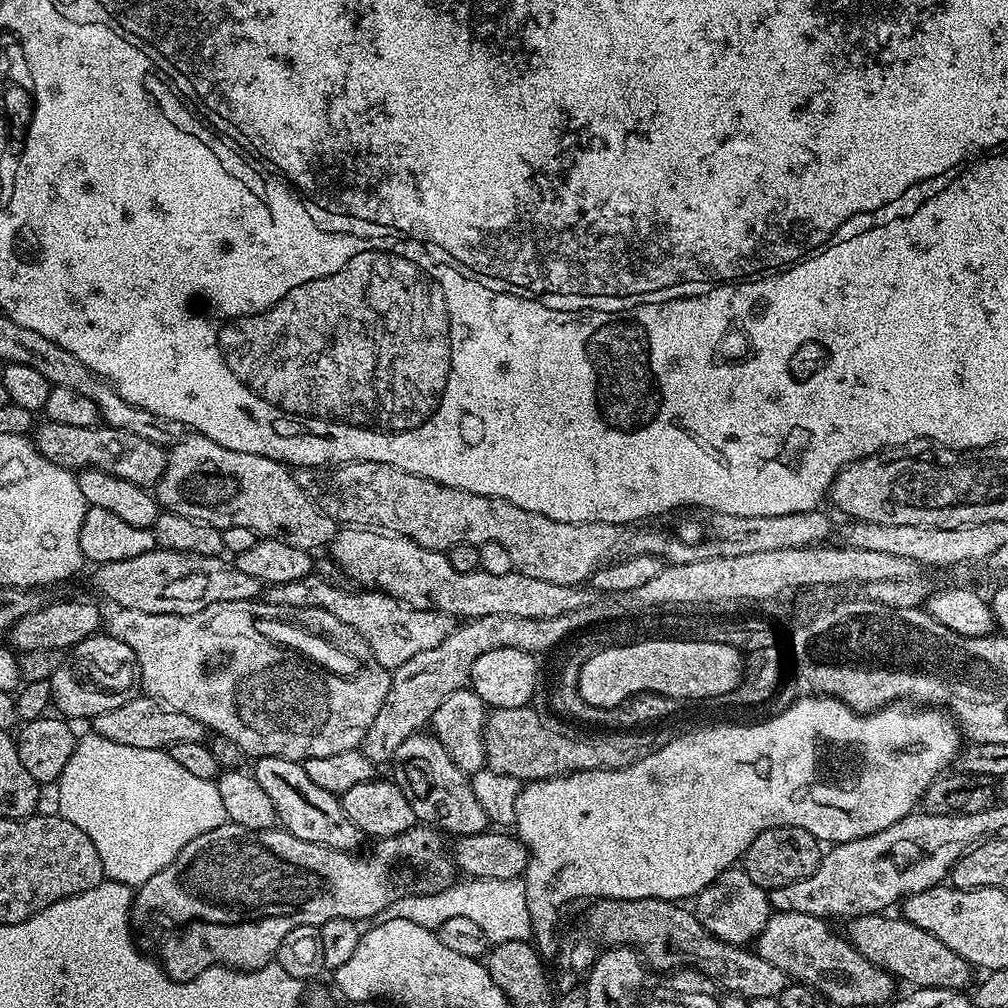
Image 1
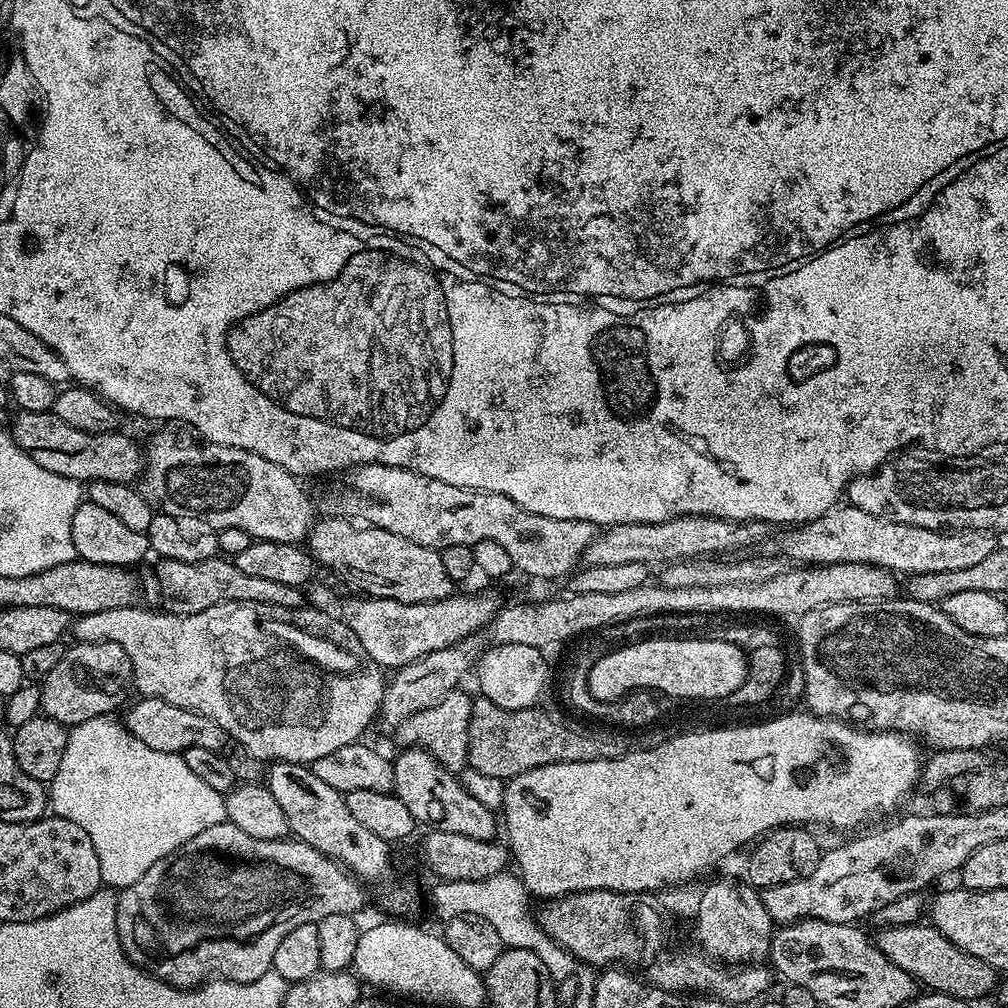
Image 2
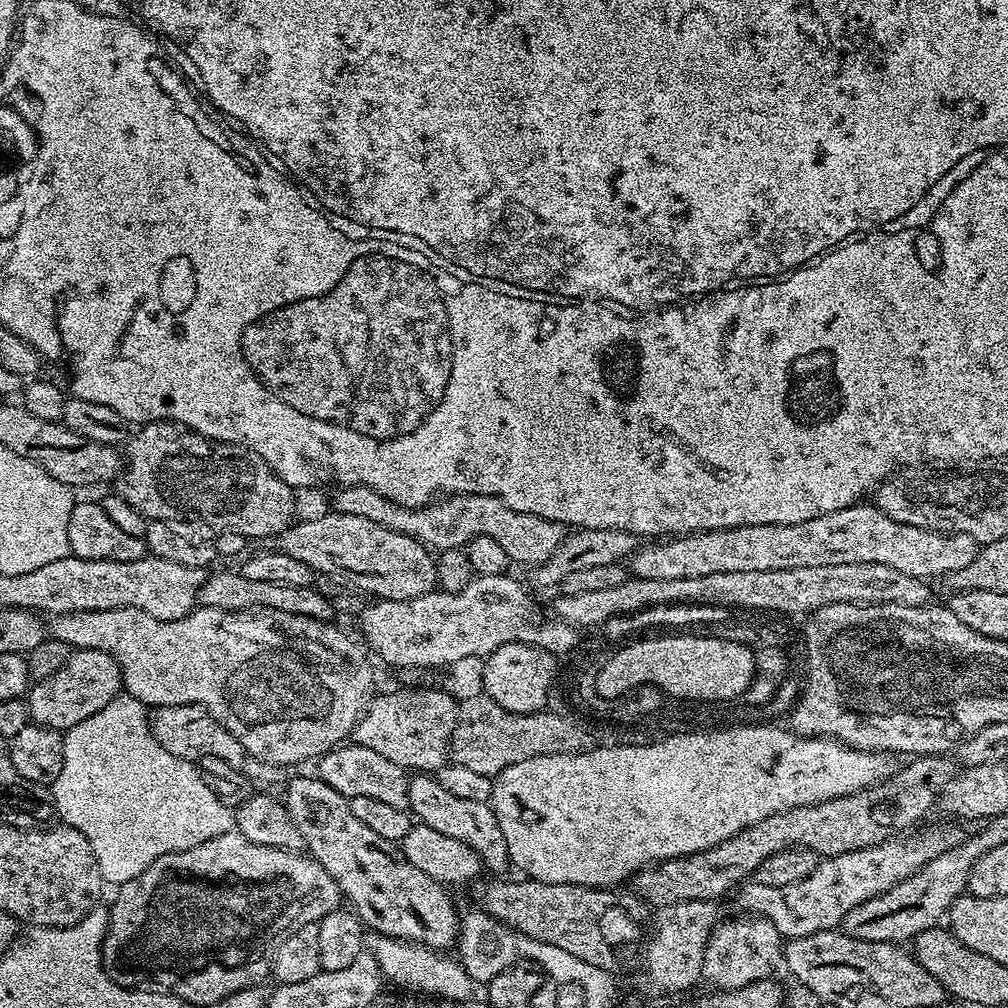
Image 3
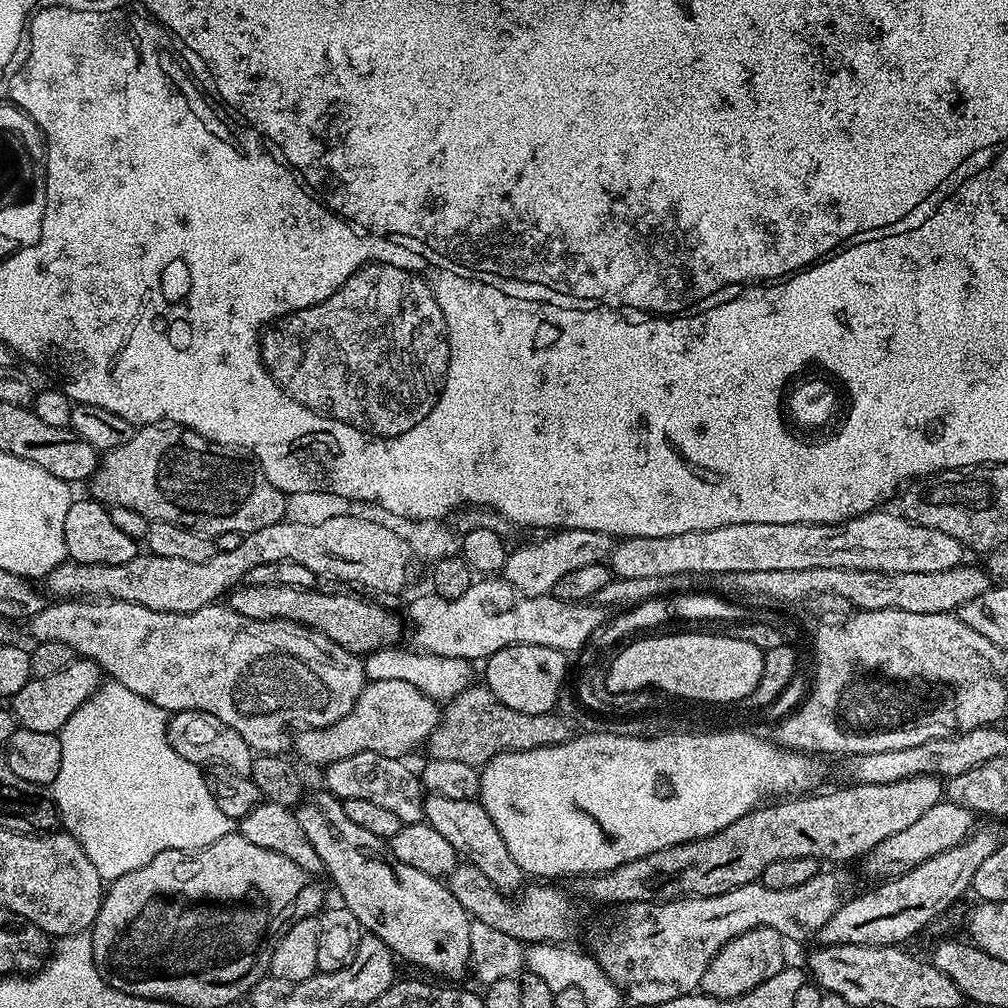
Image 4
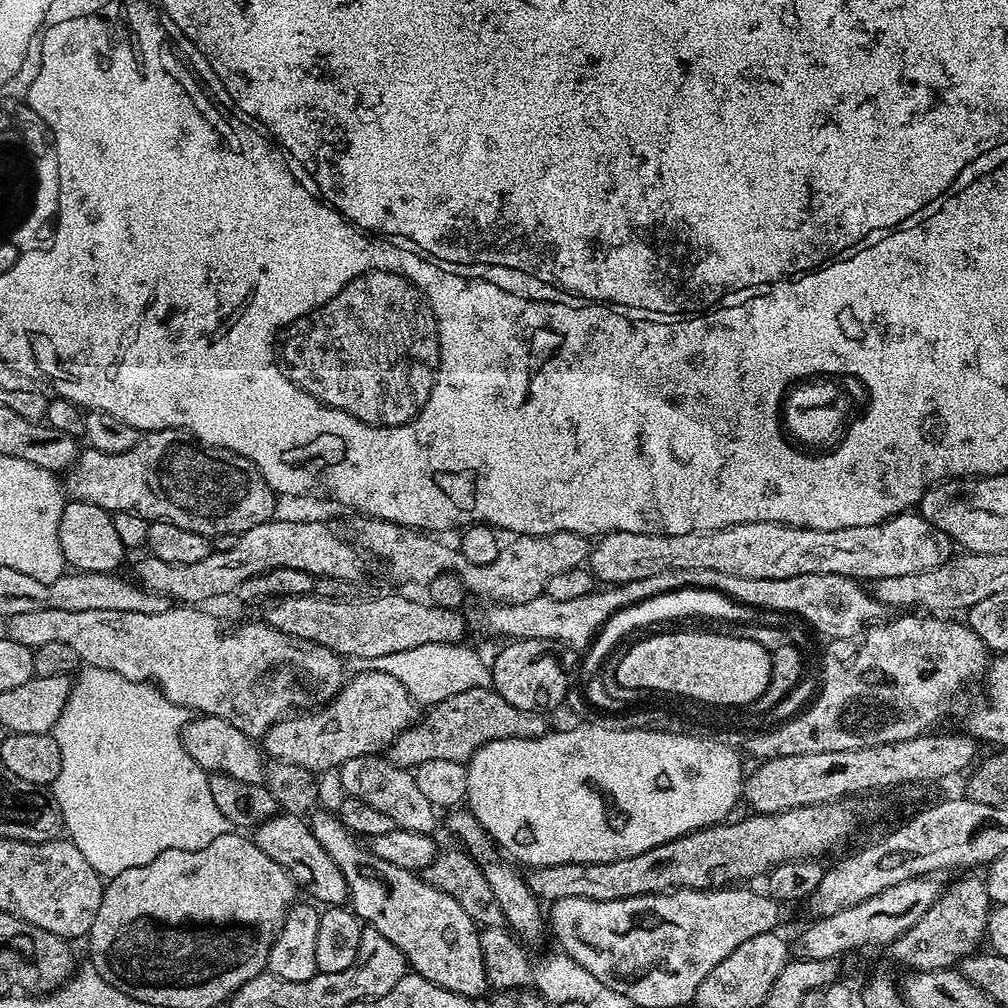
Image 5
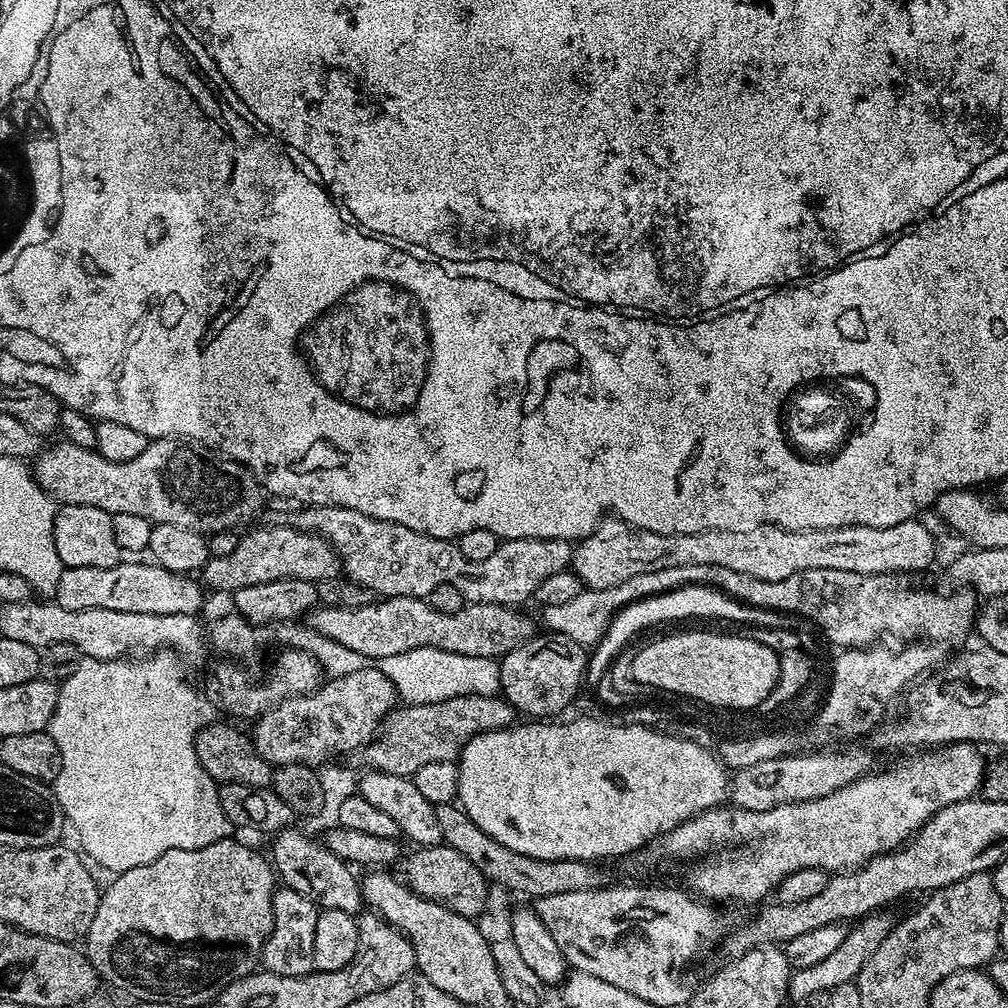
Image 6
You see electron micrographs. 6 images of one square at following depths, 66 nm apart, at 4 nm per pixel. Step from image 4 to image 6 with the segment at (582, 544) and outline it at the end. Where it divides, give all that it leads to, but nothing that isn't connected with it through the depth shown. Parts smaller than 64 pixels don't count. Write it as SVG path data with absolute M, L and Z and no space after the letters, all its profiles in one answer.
M304 506L292 516L290 520L291 527L301 528L304 532L315 532L322 539L327 540L328 545L332 547L336 553L337 560L342 565L342 572L347 579L353 580L358 586L366 586L369 590L376 593L377 597L387 598L390 596L418 596L426 598L430 594L430 590L434 590L437 586L455 586L465 602L469 604L506 604L509 606L524 606L527 600L531 601L535 597L538 586L542 586L545 578L550 578L550 574L558 574L559 572L569 571L572 562L573 545L567 540L559 540L558 538L522 538L521 540L505 540L498 546L498 550L494 550L494 554L490 554L490 558L484 559L483 562L470 562L470 558L462 558L462 550L458 550L458 546L451 540L439 540L438 538L430 538L421 532L410 530L406 526L398 526L394 522L386 522L378 518L370 518L366 514L362 514L358 510L350 510L342 506Z

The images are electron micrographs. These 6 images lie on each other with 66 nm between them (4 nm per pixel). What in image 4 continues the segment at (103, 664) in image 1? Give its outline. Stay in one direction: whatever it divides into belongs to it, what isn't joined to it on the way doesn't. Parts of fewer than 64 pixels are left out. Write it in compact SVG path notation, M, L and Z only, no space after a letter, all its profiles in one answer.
M74 658L66 670L58 674L50 674L50 678L33 678L18 690L16 696L11 697L10 710L17 718L19 727L26 730L42 730L43 732L59 733L66 726L70 714L82 706L99 690L102 683L100 667L93 660Z

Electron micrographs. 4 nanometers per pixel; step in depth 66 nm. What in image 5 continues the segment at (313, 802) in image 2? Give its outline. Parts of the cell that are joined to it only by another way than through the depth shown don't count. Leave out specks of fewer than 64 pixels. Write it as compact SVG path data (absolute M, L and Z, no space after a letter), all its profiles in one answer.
M320 811L311 813L312 833L314 838L318 838L318 842L322 842L322 850L326 850L326 854L330 854L334 862L338 862L338 870L342 870L346 878L350 907L361 921L367 927L378 930L378 934L390 938L390 942L394 942L394 946L398 946L398 950L402 950L407 958L409 969L434 982L434 986L442 986L454 994L473 998L480 998L484 991L489 991L486 966L482 962L481 929L470 918L470 914L466 914L466 910L462 910L462 906L458 906L458 902L454 902L450 894L442 894L442 890L426 883L423 875L402 870L402 866L393 866L391 862L385 862L383 858L368 851L357 836L340 821L335 811Z

